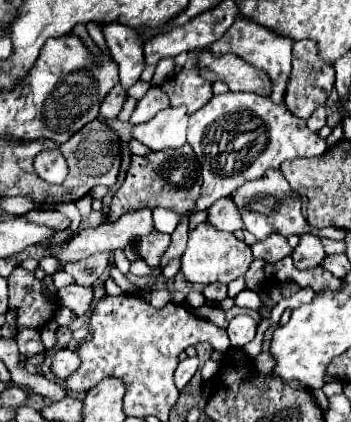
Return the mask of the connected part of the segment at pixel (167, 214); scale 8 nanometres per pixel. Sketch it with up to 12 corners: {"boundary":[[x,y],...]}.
{"boundary":[[165,208],[153,210],[155,229],[172,234],[184,214]]}

